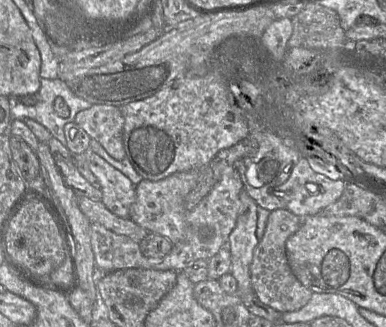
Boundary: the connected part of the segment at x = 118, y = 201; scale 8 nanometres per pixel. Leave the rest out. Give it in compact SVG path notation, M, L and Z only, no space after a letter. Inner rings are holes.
M96 153L91 154L89 167L101 185L101 202L103 202L109 211L118 217L129 218L130 208L136 200L136 185L134 185L126 175L114 168Z

